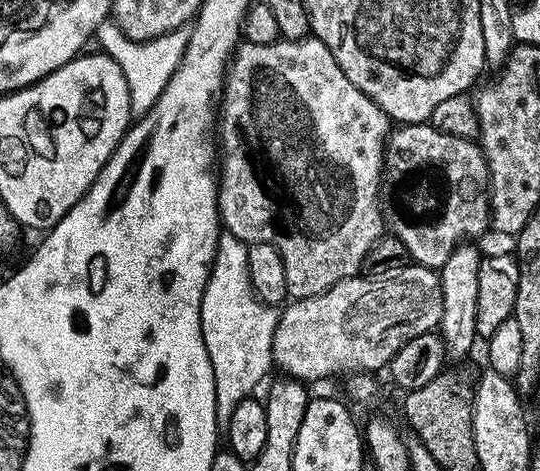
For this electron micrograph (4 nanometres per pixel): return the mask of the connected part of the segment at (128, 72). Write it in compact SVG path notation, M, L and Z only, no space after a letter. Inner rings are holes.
M114 20L102 21L96 29L95 41L100 45L100 50L113 58L129 86L130 109L134 116L143 116L151 109L153 103L161 95L161 91L168 85L184 55L184 49L188 45L189 31L186 28L179 28L163 33L147 41L134 41L121 31Z

